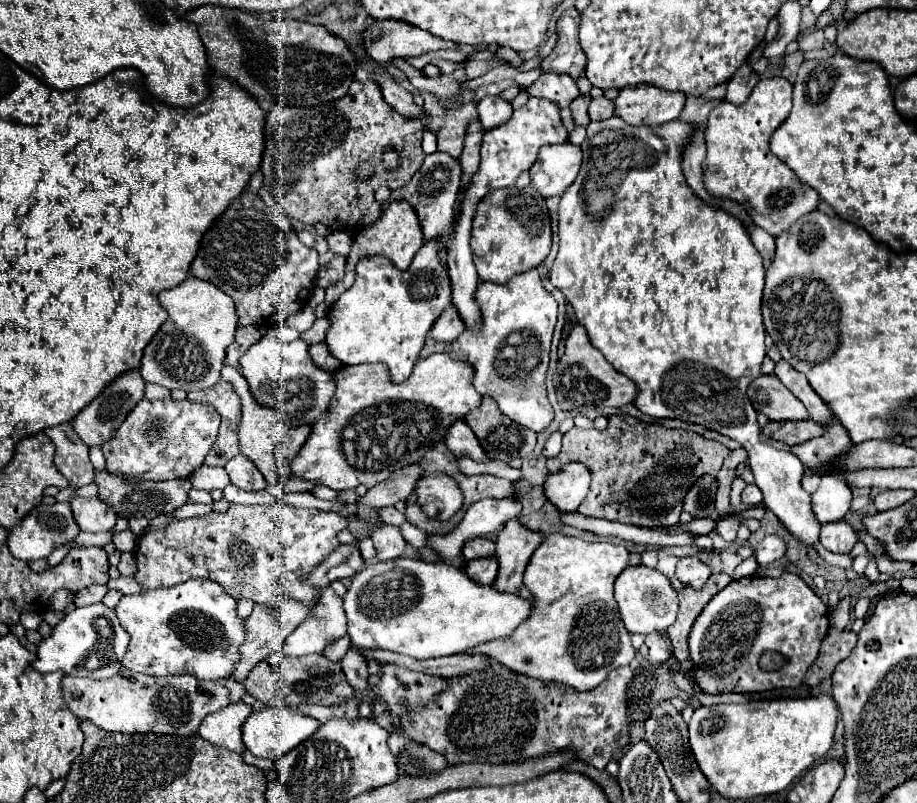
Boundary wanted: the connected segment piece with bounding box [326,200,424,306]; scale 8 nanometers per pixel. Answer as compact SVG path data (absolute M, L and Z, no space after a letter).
M398 200L398 202L390 202L390 206L386 208L386 212L382 212L382 216L378 218L378 222L374 222L372 226L368 228L362 228L356 236L354 236L354 242L352 242L352 248L346 256L346 274L342 278L342 282L326 288L326 304L330 306L332 302L336 302L336 298L340 298L340 294L344 290L350 288L350 276L354 276L354 268L356 268L356 262L362 260L362 258L370 258L370 256L386 256L394 262L396 268L400 270L406 270L410 264L412 264L412 258L416 256L416 252L422 248L424 244L424 236L422 236L422 230L420 230L420 222L412 210L412 206L408 206L408 202L404 200Z

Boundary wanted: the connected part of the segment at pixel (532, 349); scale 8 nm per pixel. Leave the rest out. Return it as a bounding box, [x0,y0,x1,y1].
[448,268,556,432]

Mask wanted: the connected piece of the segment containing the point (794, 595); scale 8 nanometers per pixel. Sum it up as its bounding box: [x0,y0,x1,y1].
[688,572,828,694]

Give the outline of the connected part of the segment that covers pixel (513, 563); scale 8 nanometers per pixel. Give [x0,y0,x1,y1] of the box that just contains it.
[494,518,542,594]

